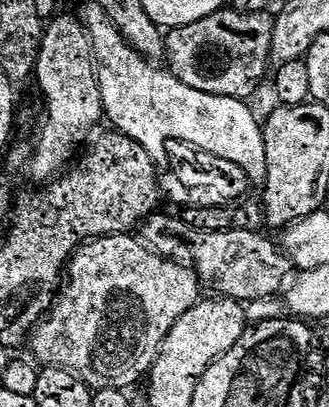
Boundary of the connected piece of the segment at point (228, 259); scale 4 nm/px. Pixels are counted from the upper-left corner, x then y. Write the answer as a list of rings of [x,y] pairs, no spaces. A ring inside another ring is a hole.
[[[161,213],[150,214],[140,227],[140,237],[144,245],[163,258],[188,264],[202,287],[209,289],[210,286],[214,295],[248,304],[257,299],[272,299],[282,293],[290,277],[291,263],[289,258],[277,246],[273,247],[263,235],[256,234],[253,230],[241,230],[242,228],[201,233],[186,229],[184,223],[176,217],[168,218]]]

